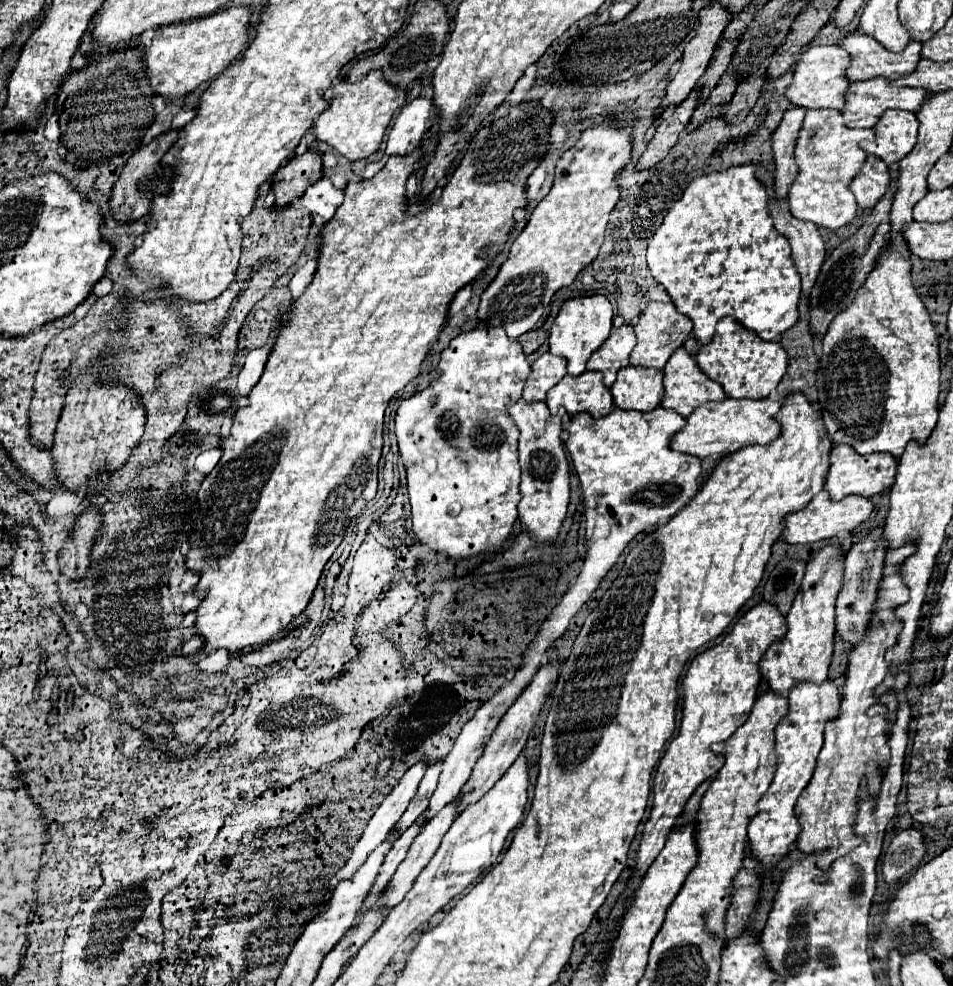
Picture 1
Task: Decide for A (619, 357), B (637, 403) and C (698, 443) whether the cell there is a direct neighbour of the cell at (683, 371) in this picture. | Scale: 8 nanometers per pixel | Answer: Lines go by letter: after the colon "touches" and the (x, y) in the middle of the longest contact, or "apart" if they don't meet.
A: apart
B: touches (663, 386)
C: touches (706, 404)

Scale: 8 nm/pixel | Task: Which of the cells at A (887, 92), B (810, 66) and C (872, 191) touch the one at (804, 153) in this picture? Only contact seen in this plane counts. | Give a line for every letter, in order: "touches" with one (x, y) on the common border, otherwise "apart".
A: touches (852, 126)
B: touches (824, 108)
C: touches (853, 180)

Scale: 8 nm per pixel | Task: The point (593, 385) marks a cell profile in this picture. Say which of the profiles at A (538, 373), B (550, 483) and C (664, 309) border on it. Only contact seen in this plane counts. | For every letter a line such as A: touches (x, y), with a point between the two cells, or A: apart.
A: touches (553, 386)
B: touches (548, 409)
C: apart

